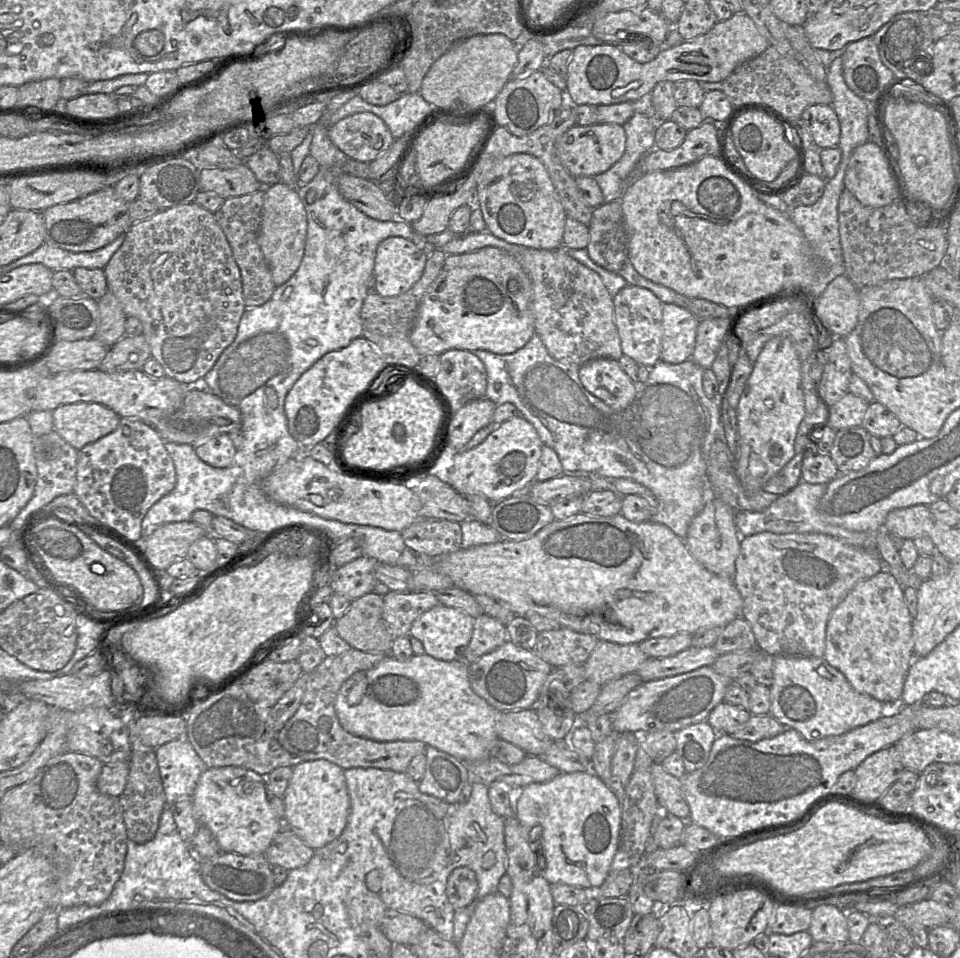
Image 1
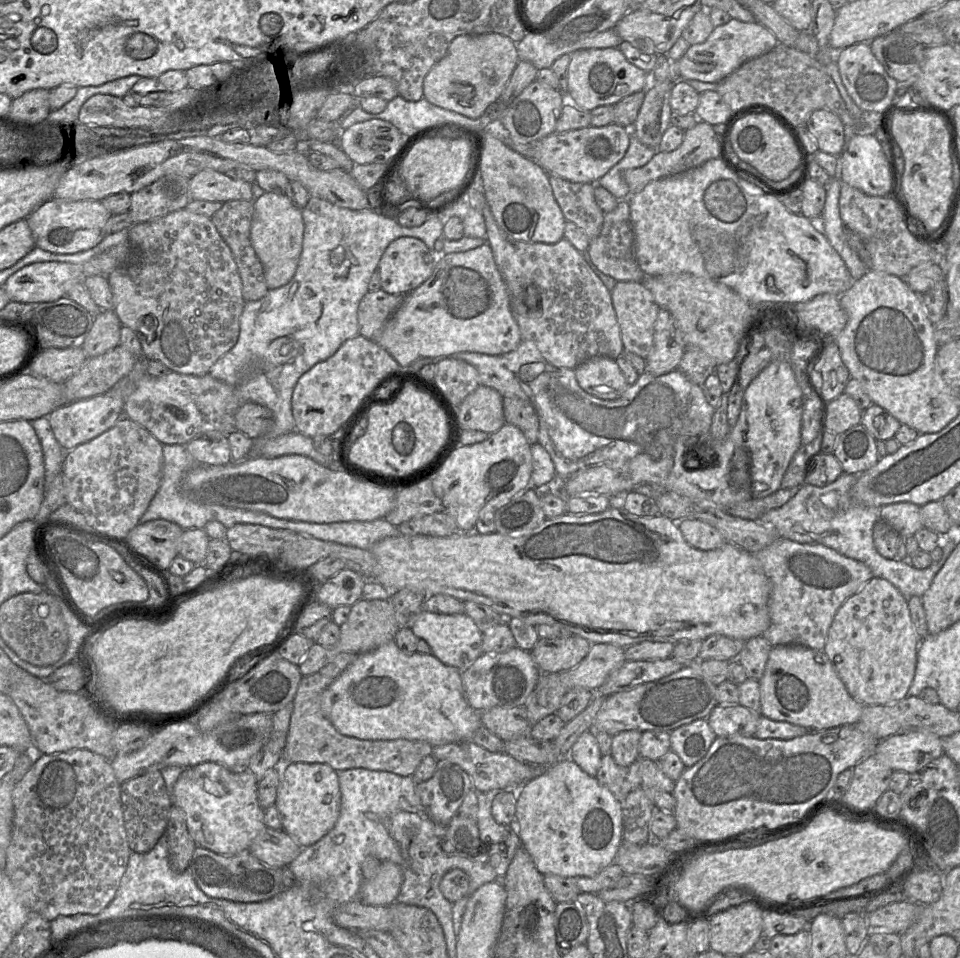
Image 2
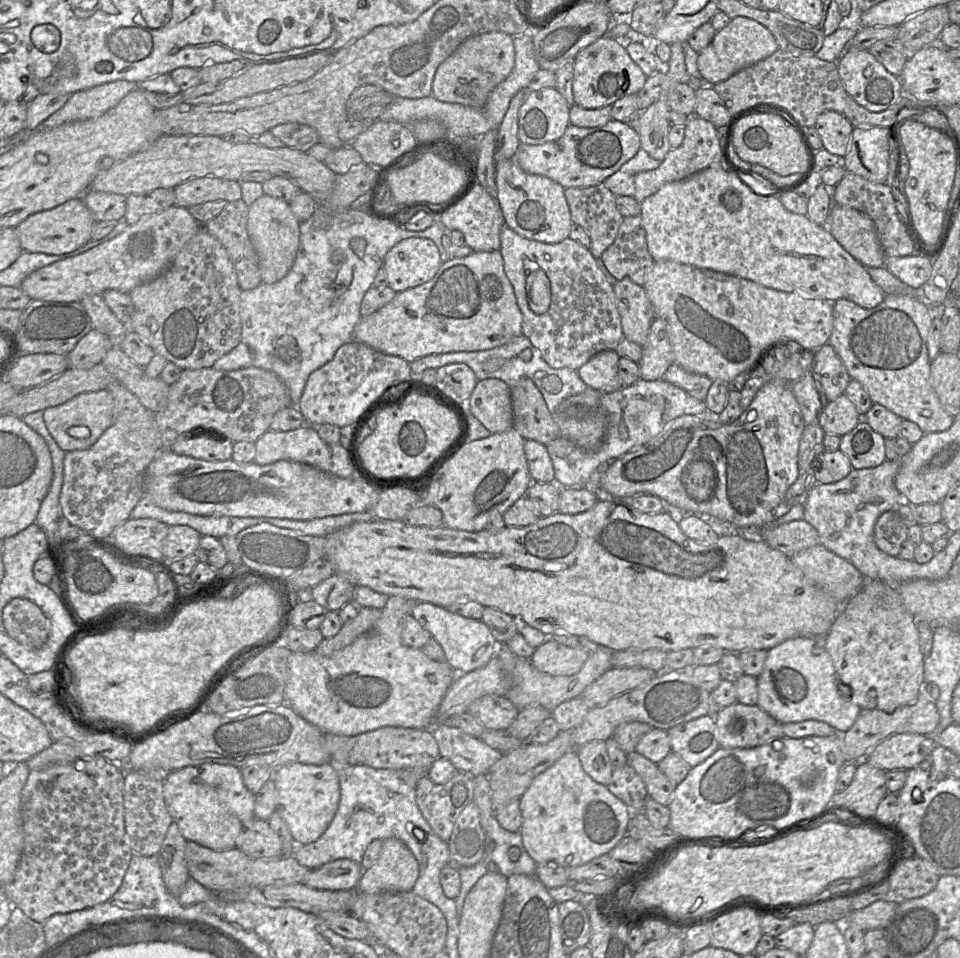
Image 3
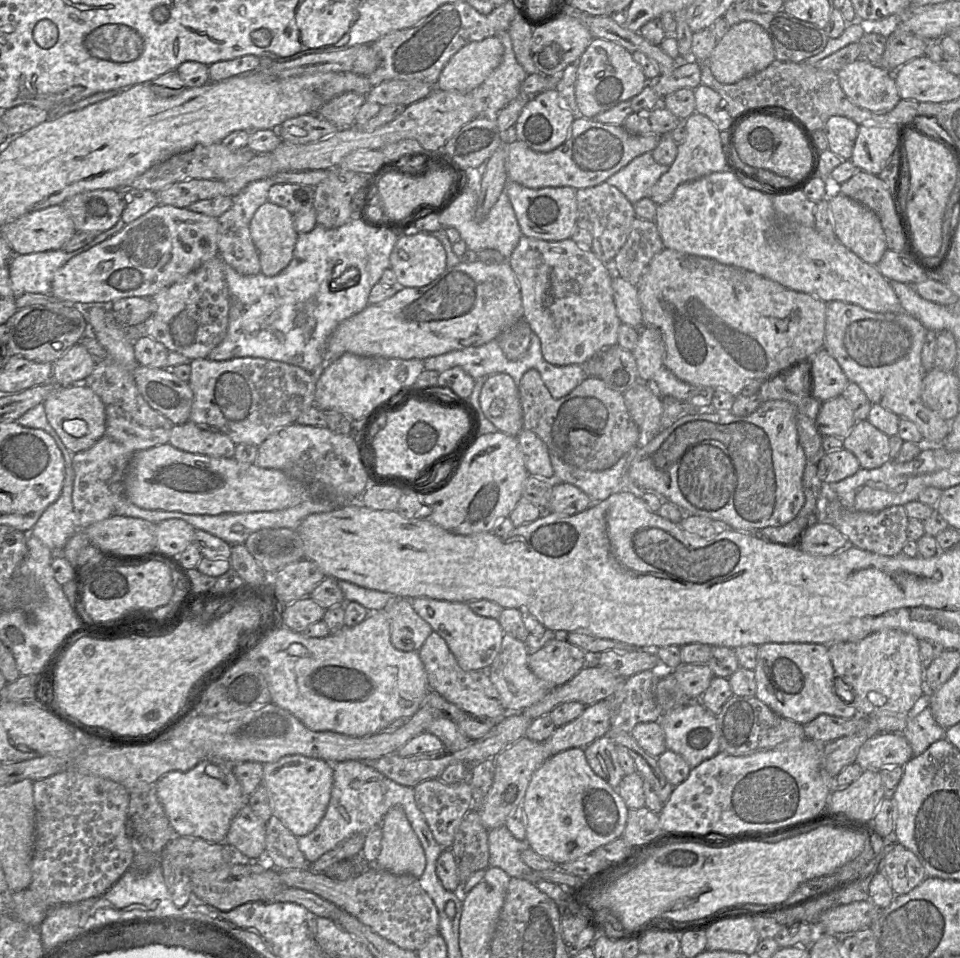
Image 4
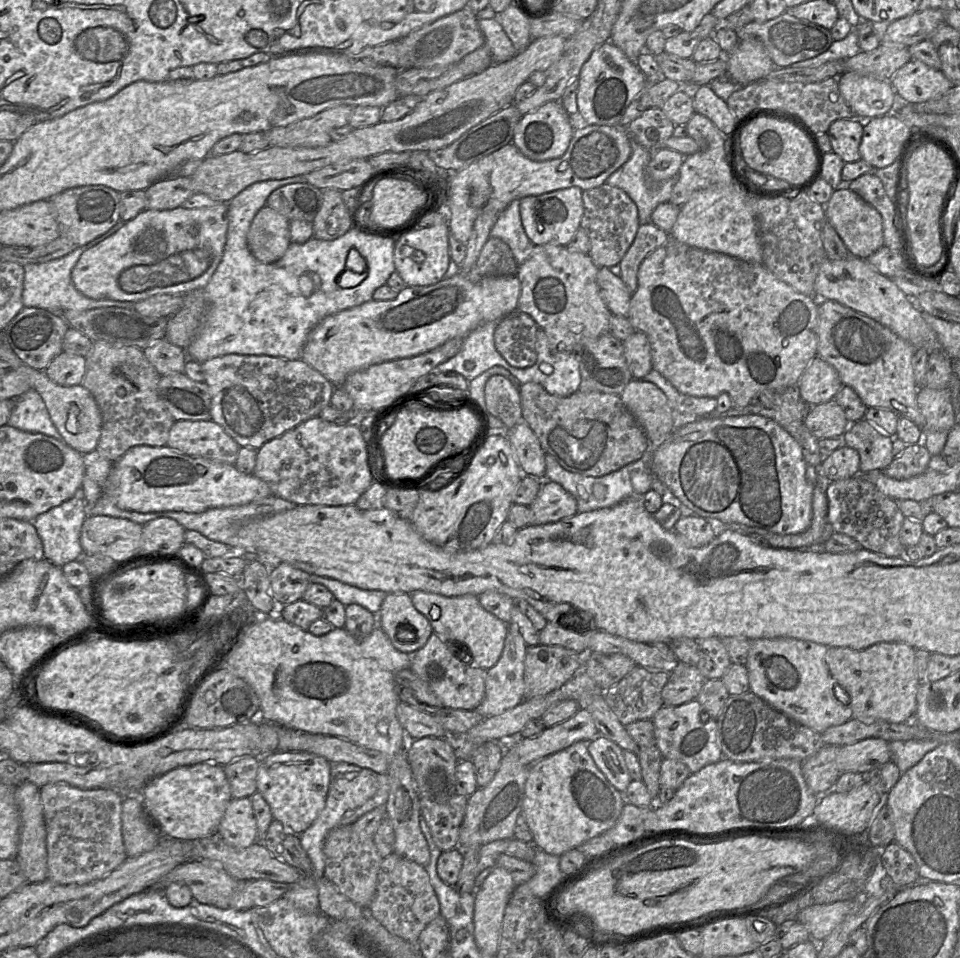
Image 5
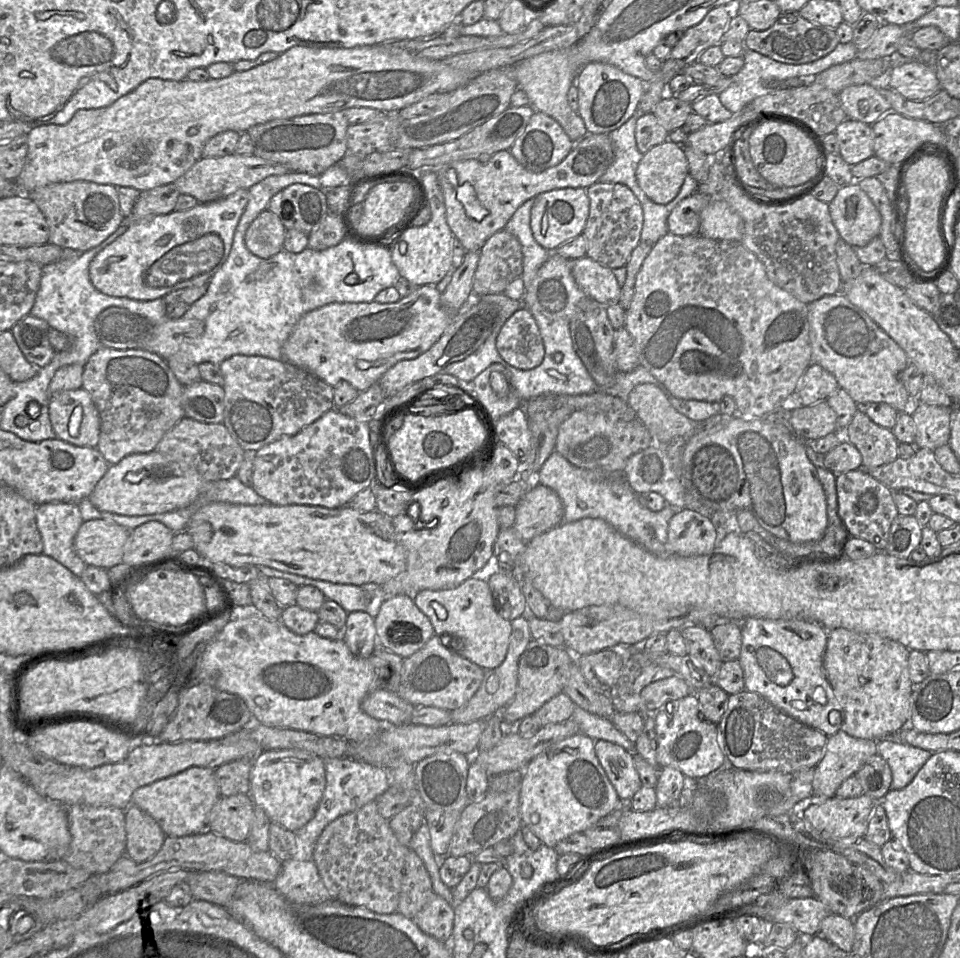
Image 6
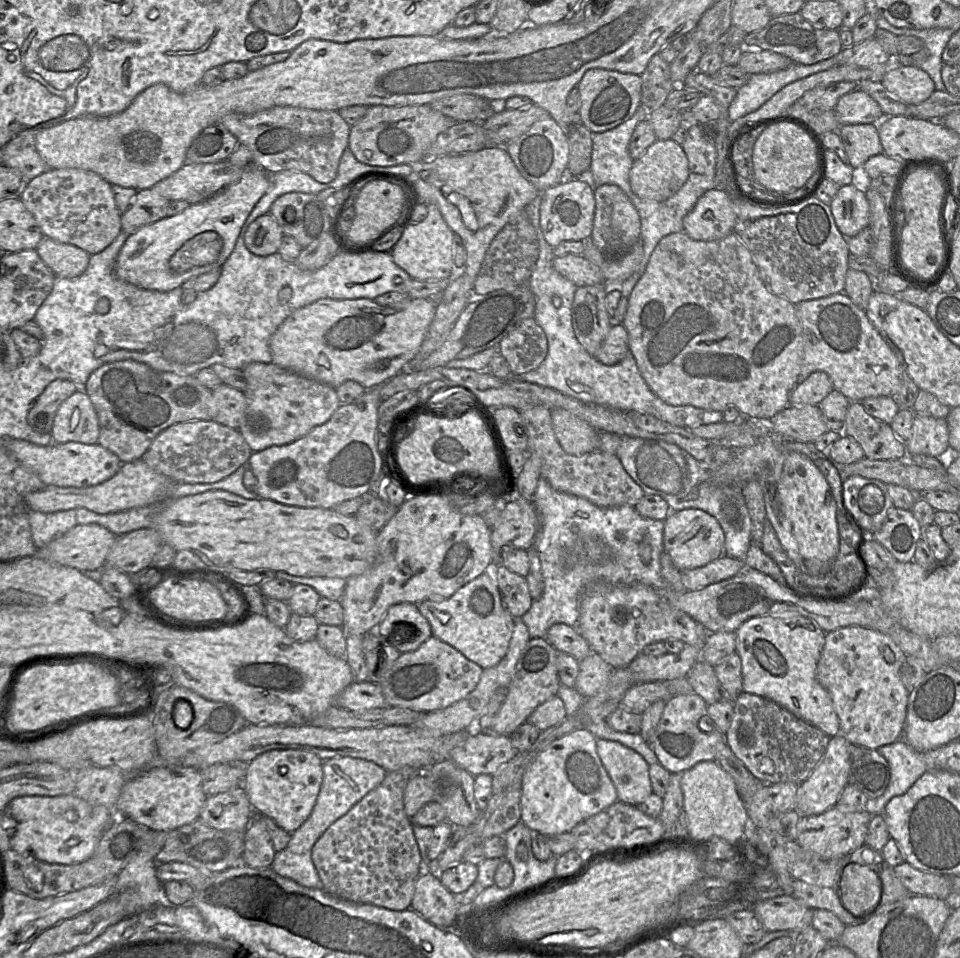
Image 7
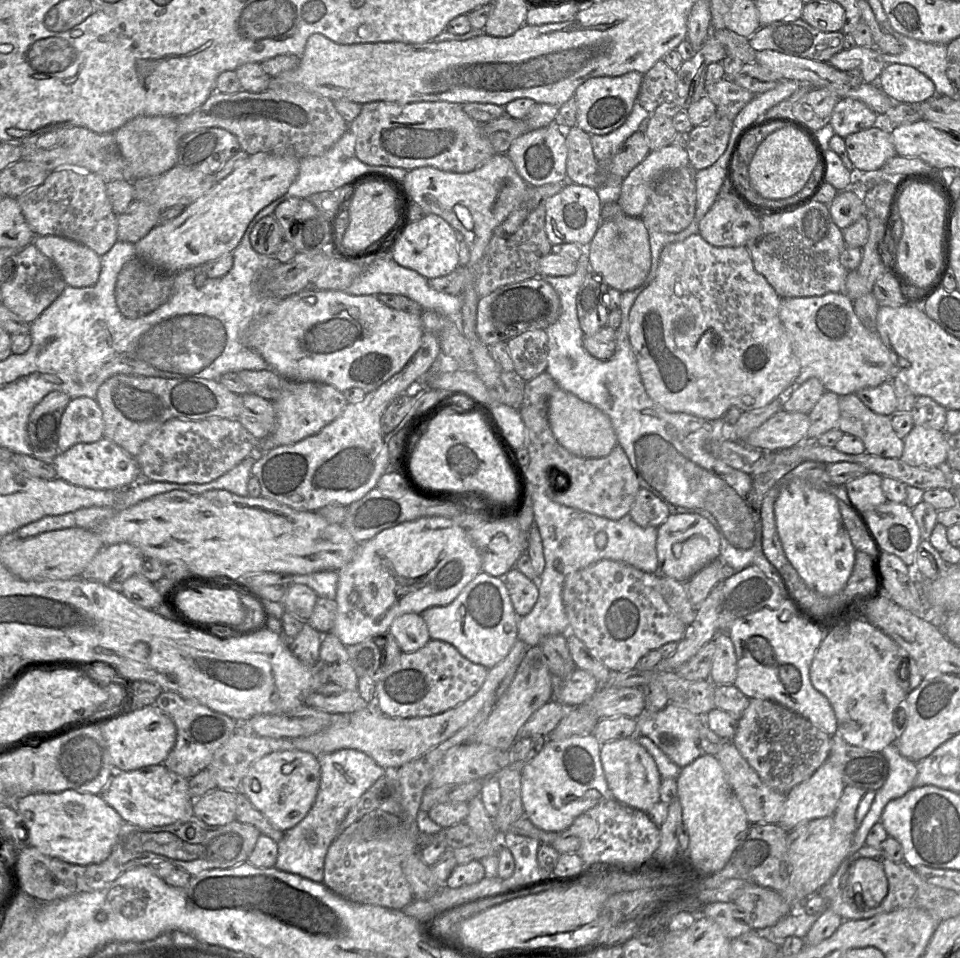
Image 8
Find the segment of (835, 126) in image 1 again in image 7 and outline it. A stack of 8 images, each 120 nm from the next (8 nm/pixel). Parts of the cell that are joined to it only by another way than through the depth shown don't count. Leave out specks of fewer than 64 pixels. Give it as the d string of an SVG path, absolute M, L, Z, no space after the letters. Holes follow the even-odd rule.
M878 124L840 125L838 133L849 165L857 171L870 157L883 153Z

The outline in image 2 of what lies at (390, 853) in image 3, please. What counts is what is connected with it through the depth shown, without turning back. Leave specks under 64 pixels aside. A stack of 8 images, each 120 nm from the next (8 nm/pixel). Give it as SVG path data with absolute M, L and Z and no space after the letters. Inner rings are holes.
M382 861L377 875L363 882L359 900L366 905L389 906L396 901L403 880L400 866L391 861Z

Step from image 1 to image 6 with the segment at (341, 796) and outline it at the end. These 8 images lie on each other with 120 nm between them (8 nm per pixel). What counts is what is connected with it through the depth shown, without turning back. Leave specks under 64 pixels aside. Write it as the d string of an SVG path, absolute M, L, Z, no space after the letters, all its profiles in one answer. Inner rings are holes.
M298 749L263 751L253 761L250 771L250 797L264 810L271 822L296 832L314 816L326 786L326 764L319 756Z

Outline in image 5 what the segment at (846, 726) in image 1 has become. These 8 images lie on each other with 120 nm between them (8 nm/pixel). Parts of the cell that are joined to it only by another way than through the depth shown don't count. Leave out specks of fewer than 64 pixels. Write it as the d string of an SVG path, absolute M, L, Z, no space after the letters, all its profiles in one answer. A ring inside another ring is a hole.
M789 637L751 641L745 667L750 691L791 720L823 733L831 726L853 718L850 706L840 704L833 696L834 679L830 674L826 645Z

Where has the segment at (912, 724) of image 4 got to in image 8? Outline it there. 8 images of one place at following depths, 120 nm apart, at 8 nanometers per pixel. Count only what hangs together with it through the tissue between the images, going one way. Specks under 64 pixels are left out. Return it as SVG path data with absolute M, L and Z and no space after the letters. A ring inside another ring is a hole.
M894 744L885 747L881 753L888 763L888 776L884 785L876 791L868 813L853 835L850 854L865 845L870 829L880 822L881 814L887 803L902 797L912 789L918 774L916 763L902 756Z

